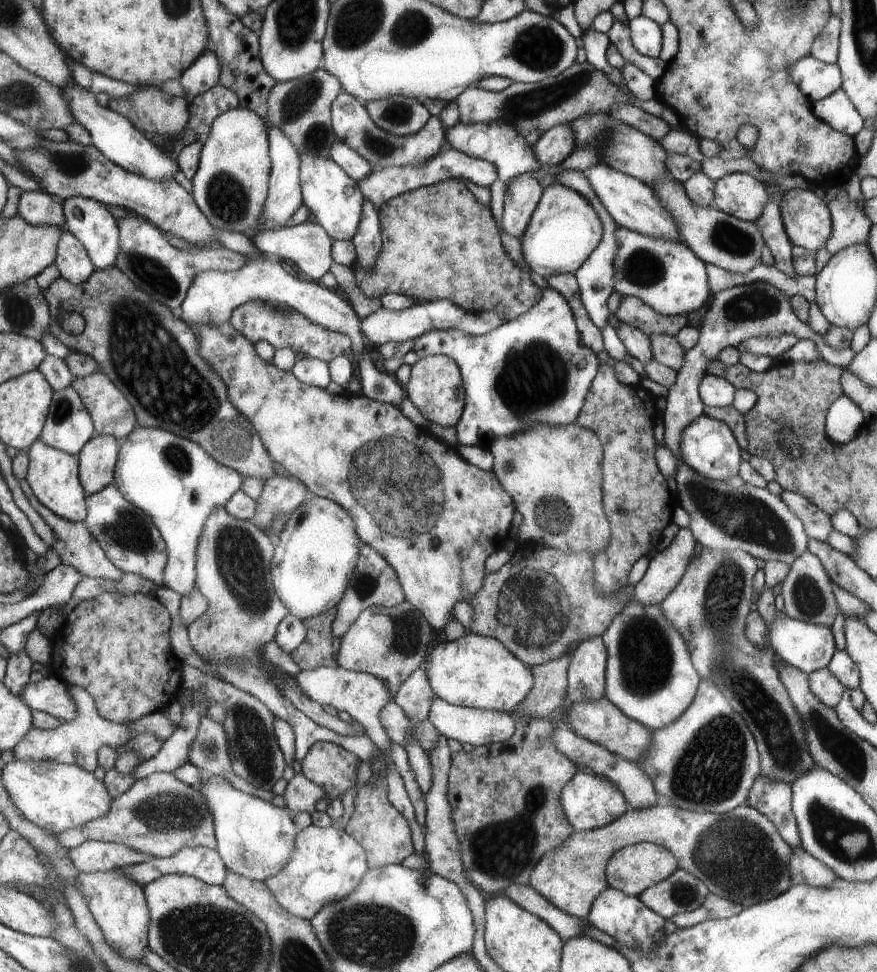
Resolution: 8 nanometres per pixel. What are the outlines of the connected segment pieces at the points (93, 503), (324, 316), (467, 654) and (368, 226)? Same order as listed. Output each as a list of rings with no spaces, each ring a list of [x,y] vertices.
[[[102,490],[96,494],[89,495],[89,517],[85,520],[86,526],[90,528],[96,539],[99,539],[102,546],[106,549],[108,556],[117,564],[118,568],[125,573],[134,573],[144,576],[148,580],[164,587],[164,568],[168,559],[167,541],[160,532],[159,527],[152,522],[151,515],[147,515],[143,510],[134,504],[134,508],[116,526],[102,526],[98,520],[92,520],[92,508],[98,508],[98,496],[102,496]]]
[[[220,231],[220,235],[224,238],[226,245],[234,246],[240,254],[246,256],[246,264],[235,271],[207,270],[196,274],[195,281],[188,289],[187,298],[181,306],[180,316],[184,322],[195,329],[206,324],[220,326],[230,321],[232,312],[241,304],[250,300],[264,300],[292,308],[324,329],[348,335],[352,342],[352,354],[357,358],[363,354],[364,336],[358,315],[339,290],[326,288],[320,282],[299,280],[284,270],[280,260],[259,252],[253,240],[244,233]]]
[[[465,632],[458,640],[452,642],[442,640],[429,649],[430,654],[421,666],[428,676],[435,696],[459,707],[472,707],[477,709],[492,709],[506,711],[512,714],[516,705],[532,692],[535,685],[535,675],[530,666],[516,658],[514,654],[500,640]]]
[[[365,201],[363,207],[363,220],[360,220],[359,230],[352,237],[357,259],[355,262],[360,268],[374,268],[374,262],[382,248],[382,234],[380,234],[380,221],[378,209],[372,202]]]

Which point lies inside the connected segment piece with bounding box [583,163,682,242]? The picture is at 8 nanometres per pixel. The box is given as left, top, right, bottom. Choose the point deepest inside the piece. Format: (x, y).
(633, 204)

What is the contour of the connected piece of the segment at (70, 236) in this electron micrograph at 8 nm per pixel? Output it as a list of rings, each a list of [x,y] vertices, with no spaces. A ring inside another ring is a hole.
[[[70,229],[60,242],[57,266],[64,278],[84,284],[98,270],[87,246]]]

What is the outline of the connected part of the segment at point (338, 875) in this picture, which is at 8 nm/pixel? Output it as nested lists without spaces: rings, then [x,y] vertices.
[[[310,825],[296,837],[296,848],[286,868],[265,883],[290,914],[312,920],[330,902],[348,898],[360,886],[368,869],[367,851],[352,835],[336,825],[324,828]]]

